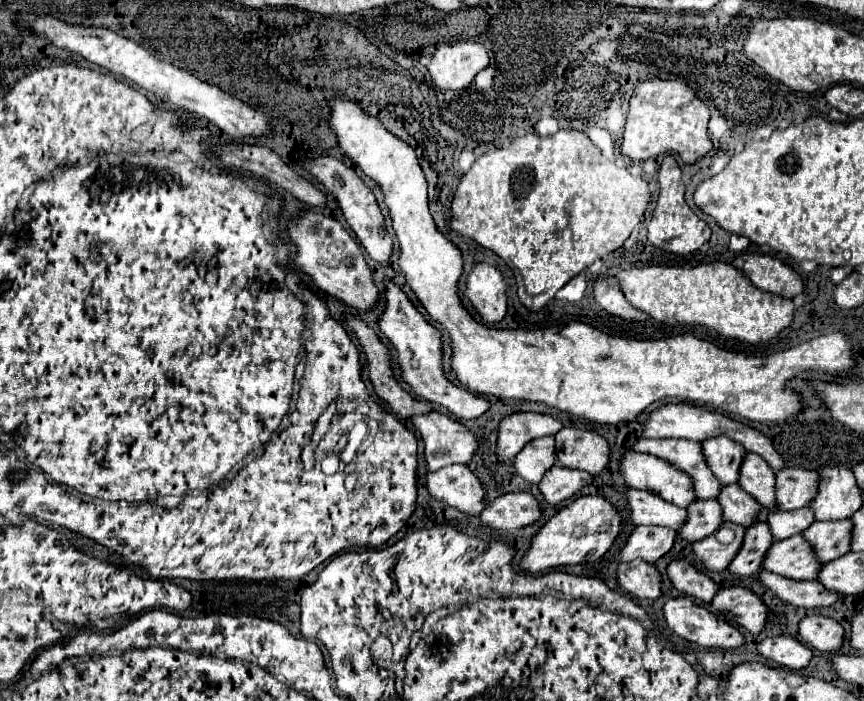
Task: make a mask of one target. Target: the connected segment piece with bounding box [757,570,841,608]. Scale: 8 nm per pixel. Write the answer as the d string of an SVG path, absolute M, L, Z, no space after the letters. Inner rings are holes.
M761 570L757 574L759 582L769 588L777 598L781 598L787 604L793 606L803 606L803 608L821 608L821 606L831 606L833 602L837 602L841 596L835 592L825 590L817 580L809 580L809 582L797 582L797 580L789 580L777 574L771 574L767 570Z

